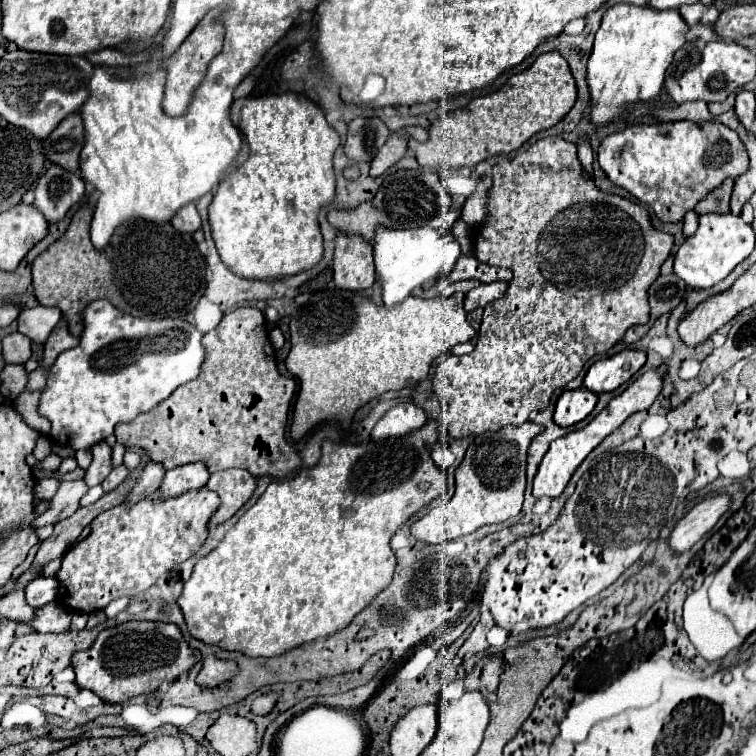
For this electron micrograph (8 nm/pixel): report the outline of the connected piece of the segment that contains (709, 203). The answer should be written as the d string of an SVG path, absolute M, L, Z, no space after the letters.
M726 178L720 186L716 186L710 194L704 196L702 202L696 204L696 212L698 214L704 214L704 212L718 212L718 214L726 214L730 208L728 208L728 202L730 202L730 194L732 194L732 184L734 180L732 178Z

